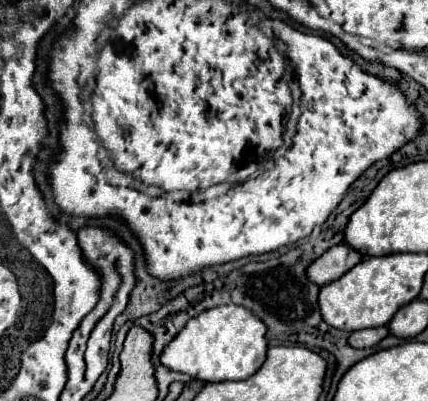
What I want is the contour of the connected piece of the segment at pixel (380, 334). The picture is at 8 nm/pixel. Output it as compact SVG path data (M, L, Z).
M378 326L378 328L368 328L368 330L356 330L350 334L350 346L354 348L372 348L376 346L382 338L390 334L388 326Z

